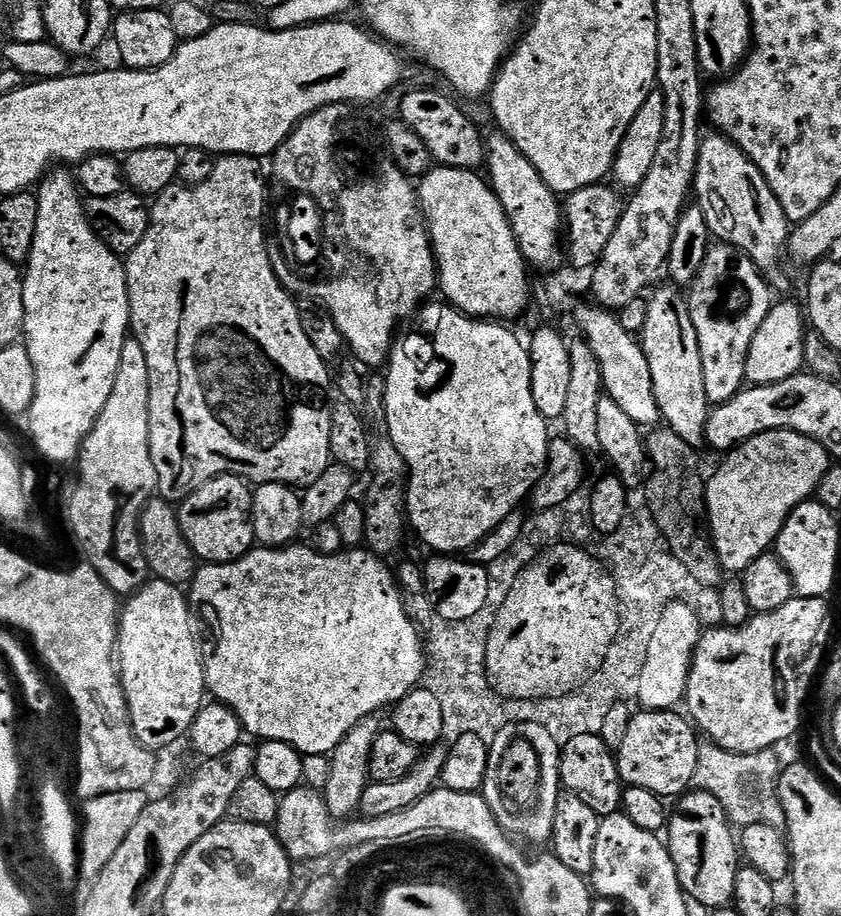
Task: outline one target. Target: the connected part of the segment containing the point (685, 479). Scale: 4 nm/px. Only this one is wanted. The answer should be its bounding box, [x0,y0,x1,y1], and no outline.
[646,426,726,590]

